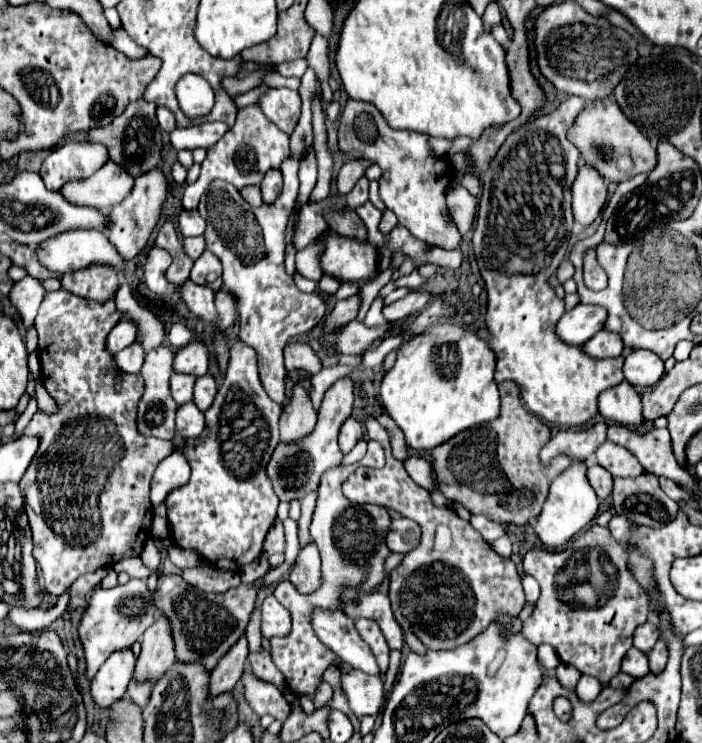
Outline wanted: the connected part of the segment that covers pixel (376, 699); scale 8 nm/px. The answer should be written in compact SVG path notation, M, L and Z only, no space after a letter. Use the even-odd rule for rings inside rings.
M347 671L341 675L341 691L345 693L351 711L361 719L365 715L377 715L383 699L383 679L379 675L367 675L363 671Z

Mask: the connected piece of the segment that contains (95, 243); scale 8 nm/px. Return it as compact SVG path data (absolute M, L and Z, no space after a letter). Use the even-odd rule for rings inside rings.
M79 229L73 233L61 233L61 237L51 237L51 241L37 245L39 261L55 273L73 273L79 269L85 269L89 265L109 265L117 269L119 273L125 273L125 261L117 253L117 249L109 243L105 233L93 231L93 229Z

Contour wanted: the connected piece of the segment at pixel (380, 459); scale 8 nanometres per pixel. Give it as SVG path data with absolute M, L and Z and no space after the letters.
M369 441L367 455L365 455L359 463L355 463L355 465L385 465L383 447L381 447L377 441Z

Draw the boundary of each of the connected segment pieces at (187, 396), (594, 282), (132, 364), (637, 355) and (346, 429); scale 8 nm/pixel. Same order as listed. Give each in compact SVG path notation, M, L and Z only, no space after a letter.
M181 373L171 375L171 395L177 401L177 405L185 405L193 399L193 385L195 385L195 377Z
M591 253L585 255L585 267L583 269L585 269L583 279L585 279L585 285L589 289L605 289L607 275L605 273L595 273L595 261L593 261L593 255Z
M133 343L133 345L125 347L123 351L115 353L113 359L115 359L115 365L117 365L119 371L137 375L141 371L141 361L145 359L145 353L143 353L143 349L137 343Z
M635 349L625 357L623 375L633 387L651 387L663 377L663 361L647 349Z
M349 417L349 421L345 421L345 425L341 427L341 433L339 433L341 453L347 455L347 453L355 447L355 443L357 443L359 439L363 439L363 427L361 427L361 423L359 423L357 419Z

